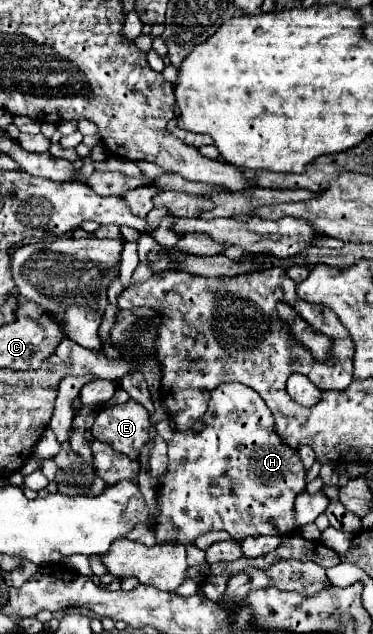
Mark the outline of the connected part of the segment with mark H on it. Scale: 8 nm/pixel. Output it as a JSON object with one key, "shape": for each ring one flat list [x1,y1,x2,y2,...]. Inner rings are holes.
{"shape":[[220,384,212,390,208,412,184,432,174,432,168,442,168,470,160,480,156,500,160,514,154,522,158,542,178,542,178,532,192,536,192,542,212,530,226,530,236,542,252,536,286,536,296,530,294,500,306,490,306,470,298,450,292,450,274,428,270,408,258,392,244,384]]}

